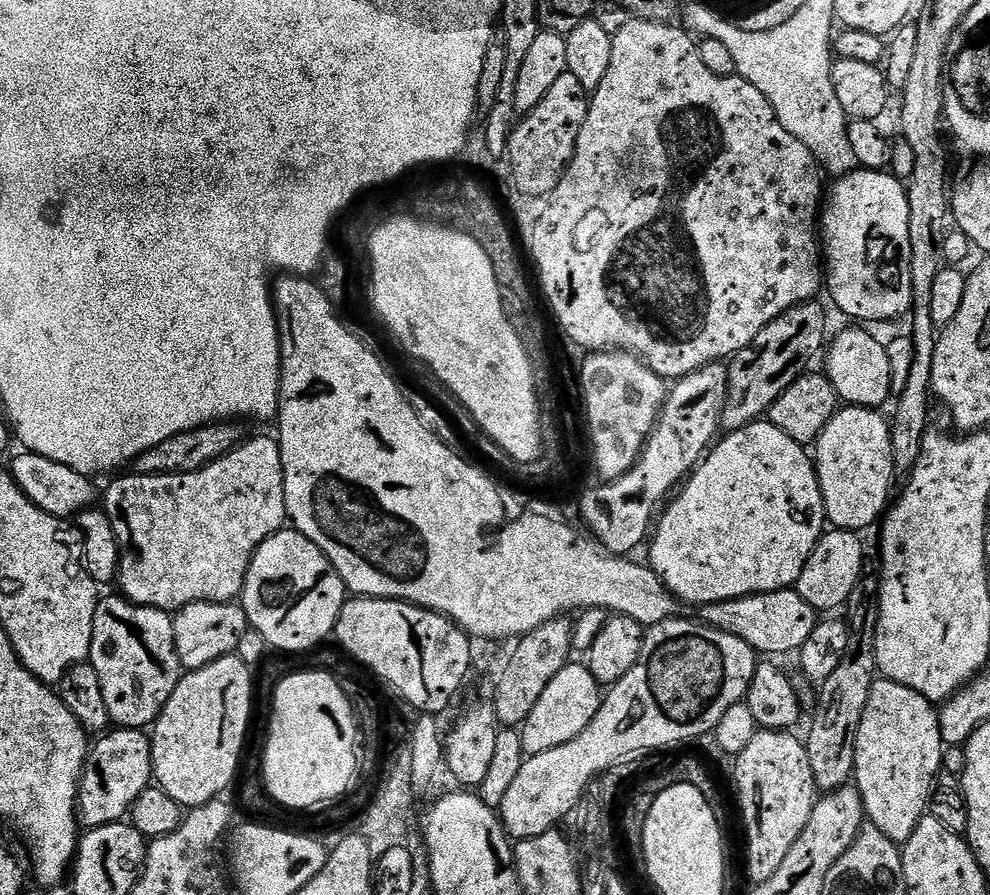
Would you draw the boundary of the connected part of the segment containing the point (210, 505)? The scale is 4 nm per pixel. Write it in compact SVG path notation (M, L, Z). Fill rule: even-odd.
M260 436L257 440L251 438L245 439L239 447L226 453L217 460L208 462L202 468L194 469L190 472L158 472L152 475L130 474L125 480L120 481L117 490L124 495L124 508L129 520L129 524L135 530L134 546L140 550L140 561L132 568L132 576L140 585L136 592L140 596L145 596L152 602L164 602L160 600L169 600L172 604L183 606L192 604L195 600L218 600L221 598L236 598L244 588L244 583L248 580L248 572L253 571L256 552L260 544L266 542L276 532L285 527L284 519L288 516L288 484L284 481L284 456L280 453L280 444L276 440L271 440L268 436Z

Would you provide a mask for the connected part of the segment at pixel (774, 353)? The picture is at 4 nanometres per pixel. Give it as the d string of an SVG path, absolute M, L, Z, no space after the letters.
M824 294L795 304L793 308L774 318L774 322L767 324L758 338L754 338L750 346L737 352L734 357L729 377L728 403L724 405L722 417L723 427L728 430L743 428L753 420L761 419L767 413L764 412L767 408L775 409L782 393L796 379L805 375L809 367L807 364L820 351L820 355L825 351L826 341L830 334L837 331L836 323L839 320L842 320L839 306L830 295Z

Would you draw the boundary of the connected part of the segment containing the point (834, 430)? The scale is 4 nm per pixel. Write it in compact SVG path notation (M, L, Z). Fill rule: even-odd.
M872 406L841 407L823 432L819 433L814 448L814 463L818 469L820 488L826 501L826 516L837 529L850 528L864 530L867 524L879 521L889 507L888 495L892 492L892 483L896 480L896 452L892 449L893 425Z

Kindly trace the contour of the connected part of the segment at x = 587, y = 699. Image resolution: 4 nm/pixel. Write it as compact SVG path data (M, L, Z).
M586 662L585 664L568 663L550 682L542 694L542 698L534 706L534 710L527 713L528 734L536 739L535 747L537 749L562 746L566 742L578 738L578 734L582 734L582 730L586 730L586 726L590 726L590 722L597 716L603 700L600 680L592 671L594 671L593 667Z

